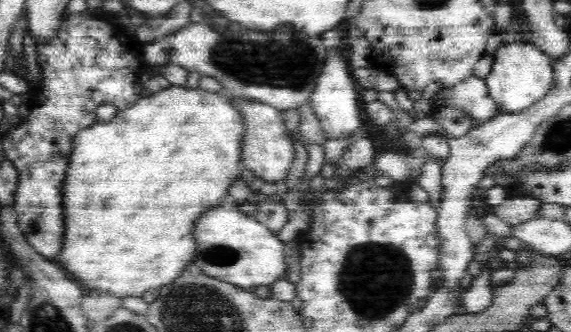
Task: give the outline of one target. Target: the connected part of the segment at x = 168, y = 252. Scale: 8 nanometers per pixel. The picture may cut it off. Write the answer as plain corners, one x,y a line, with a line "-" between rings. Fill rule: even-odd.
170,86
140,98
124,111
118,111
110,121
103,123
97,121
93,126
80,131
74,138
69,167
62,185
64,207
66,207
66,235
64,235
64,247
60,251
58,263
68,271
68,274
72,273
70,276
76,278
86,290
102,290
121,298
141,297
149,289
161,288
173,282
182,273
184,267
192,262
193,255
196,253
194,221
198,221
198,217
204,211
219,207
222,198
228,194
228,187
240,178
243,171
241,159
244,133
246,133
244,116
234,109
228,97
222,97
220,93
212,93
204,89
186,88
186,86

